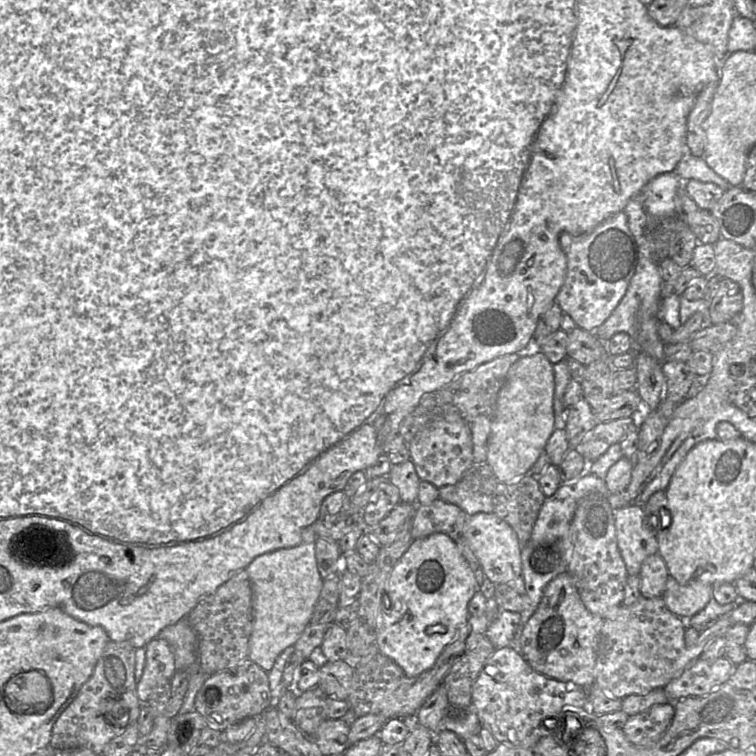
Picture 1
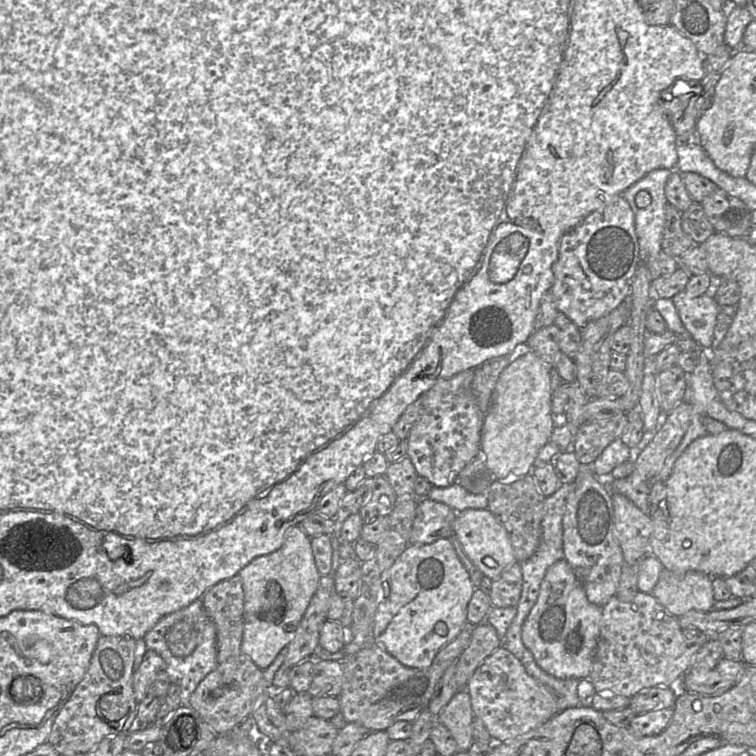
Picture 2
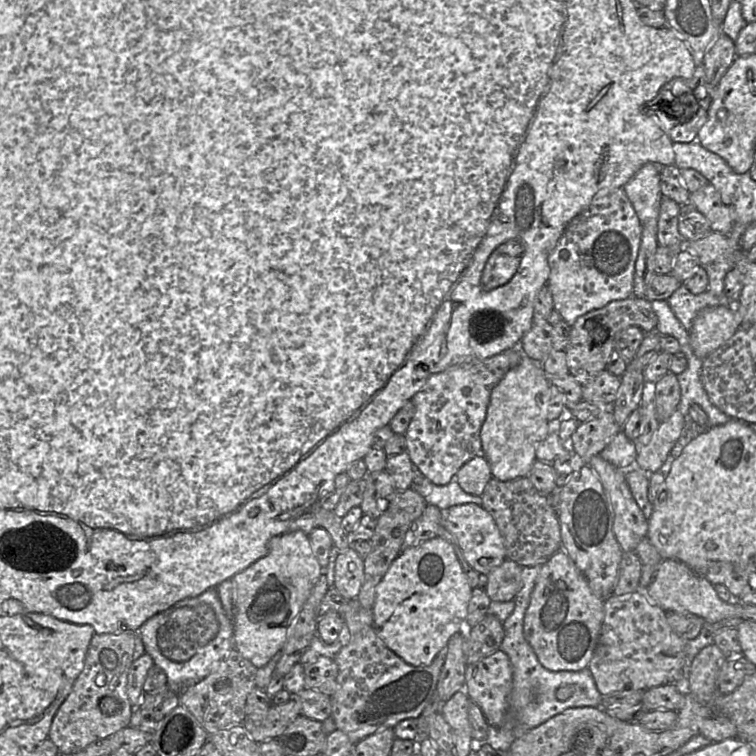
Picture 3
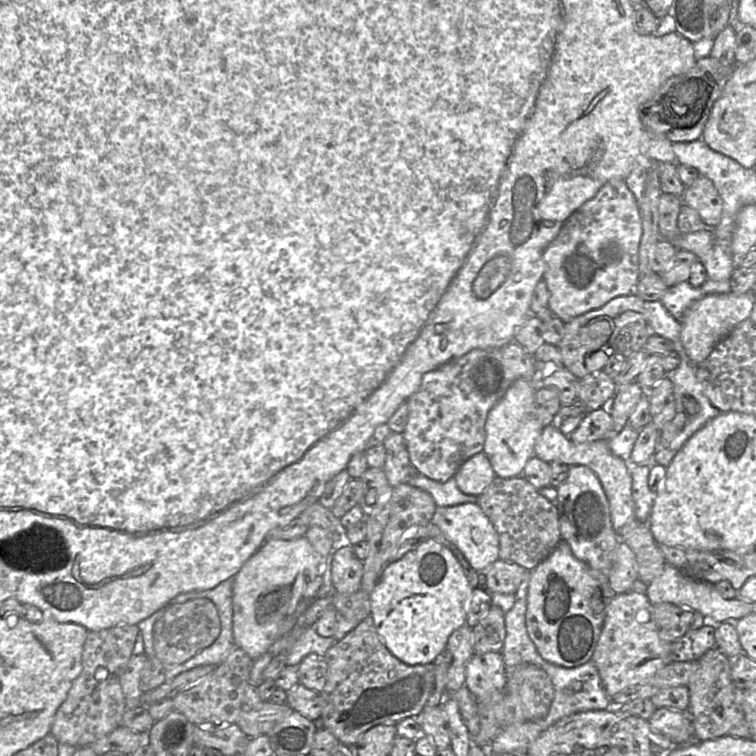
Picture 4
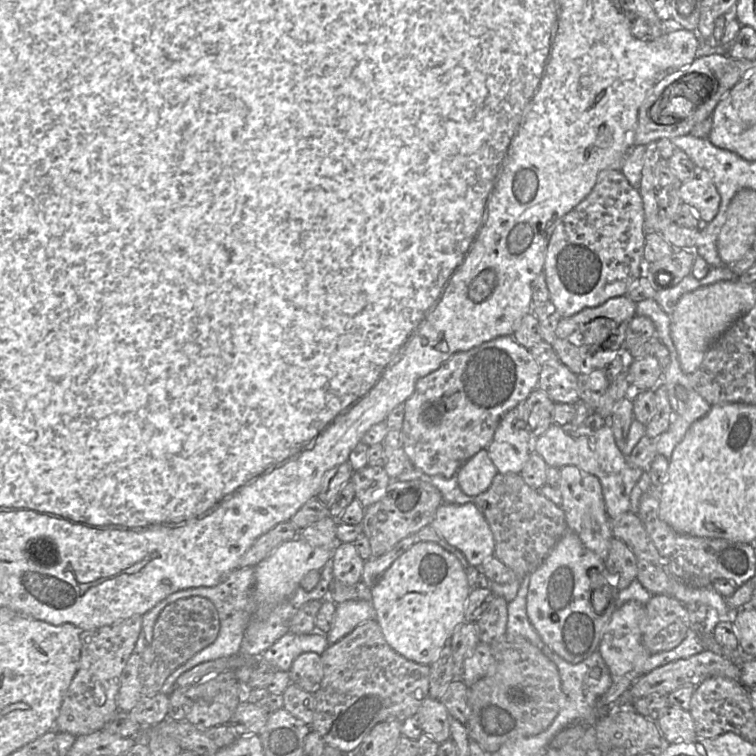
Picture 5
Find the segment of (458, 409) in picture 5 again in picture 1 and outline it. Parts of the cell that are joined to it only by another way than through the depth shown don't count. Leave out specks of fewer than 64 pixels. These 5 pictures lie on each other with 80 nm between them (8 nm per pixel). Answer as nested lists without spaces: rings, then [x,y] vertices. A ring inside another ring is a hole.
[[[457,413],[431,421],[408,443],[410,460],[420,480],[435,487],[456,485],[473,463],[471,431],[465,420]]]

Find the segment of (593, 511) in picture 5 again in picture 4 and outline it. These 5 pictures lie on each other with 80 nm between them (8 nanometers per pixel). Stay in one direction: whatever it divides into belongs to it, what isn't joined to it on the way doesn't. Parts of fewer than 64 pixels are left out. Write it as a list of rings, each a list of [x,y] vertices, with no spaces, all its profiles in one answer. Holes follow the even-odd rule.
[[[586,466],[569,468],[566,480],[557,488],[556,508],[561,540],[565,541],[574,557],[608,577],[617,546],[617,534],[610,519],[610,508],[597,476]]]

